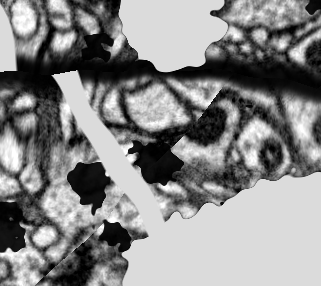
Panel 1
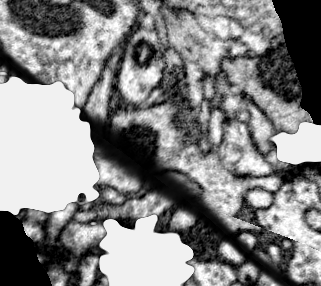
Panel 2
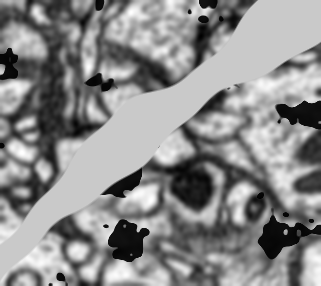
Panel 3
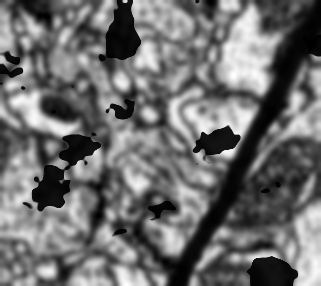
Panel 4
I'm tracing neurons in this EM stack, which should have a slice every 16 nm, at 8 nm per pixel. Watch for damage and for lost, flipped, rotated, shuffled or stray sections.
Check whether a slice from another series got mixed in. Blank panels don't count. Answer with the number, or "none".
4

